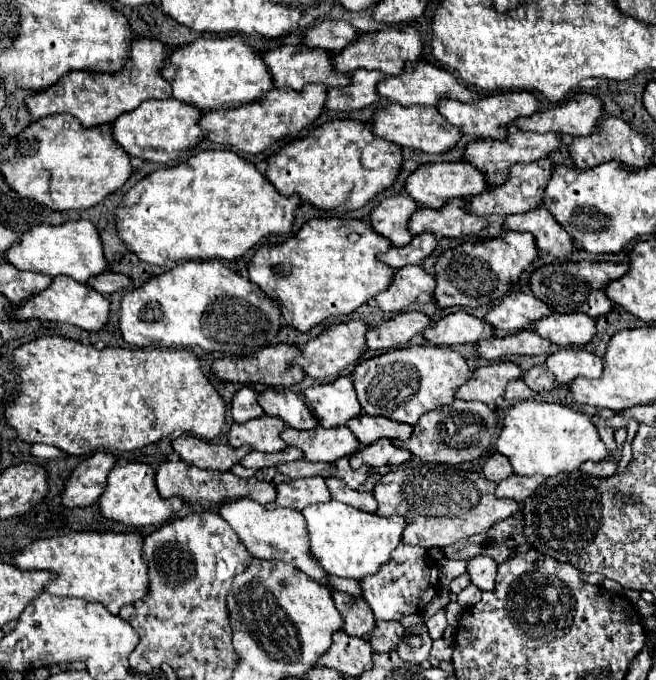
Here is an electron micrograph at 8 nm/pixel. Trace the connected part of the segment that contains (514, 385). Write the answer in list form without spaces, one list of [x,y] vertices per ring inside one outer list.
[[[522,379],[510,381],[506,385],[506,393],[504,393],[506,401],[524,401],[524,399],[532,399],[532,397],[534,397],[534,391],[530,391]]]

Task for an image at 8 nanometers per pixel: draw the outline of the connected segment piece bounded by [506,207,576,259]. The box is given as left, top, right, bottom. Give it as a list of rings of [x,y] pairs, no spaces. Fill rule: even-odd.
[[[536,207],[528,213],[506,217],[506,229],[532,233],[536,237],[538,249],[558,259],[564,259],[576,251],[570,235],[566,235],[564,227],[560,227],[560,223],[550,215],[546,207]]]

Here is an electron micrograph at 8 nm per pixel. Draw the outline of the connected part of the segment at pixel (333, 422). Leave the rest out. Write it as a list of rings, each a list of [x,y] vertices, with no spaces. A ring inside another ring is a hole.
[[[338,377],[334,383],[314,385],[304,391],[304,401],[326,429],[346,425],[362,413],[354,383],[350,377]]]

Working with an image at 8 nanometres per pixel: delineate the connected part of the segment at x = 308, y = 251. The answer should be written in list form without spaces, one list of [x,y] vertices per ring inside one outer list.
[[[318,217],[304,223],[300,231],[288,241],[280,245],[262,245],[248,265],[248,275],[256,285],[262,287],[262,291],[266,291],[280,305],[282,317],[290,327],[298,331],[310,331],[312,327],[324,323],[330,317],[350,315],[360,305],[368,303],[392,285],[396,271],[378,259],[378,255],[388,251],[390,247],[390,239],[376,233],[372,225],[362,219]]]

